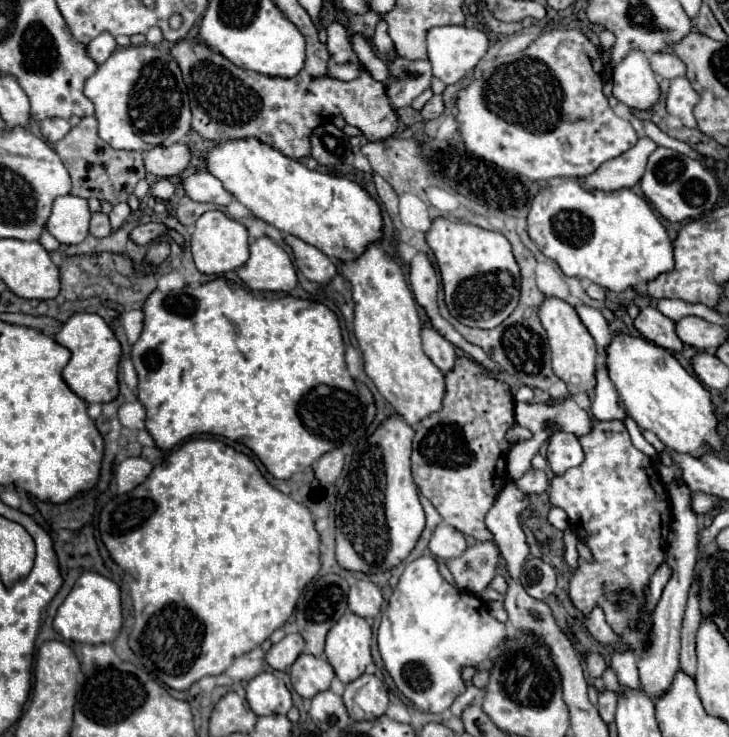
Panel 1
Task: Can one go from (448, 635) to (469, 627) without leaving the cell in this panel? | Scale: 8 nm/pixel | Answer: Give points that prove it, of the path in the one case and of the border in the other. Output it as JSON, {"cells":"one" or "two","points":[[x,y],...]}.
{"cells":"one","points":[[460,632]]}

